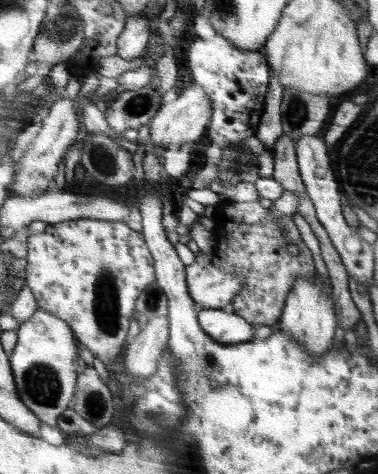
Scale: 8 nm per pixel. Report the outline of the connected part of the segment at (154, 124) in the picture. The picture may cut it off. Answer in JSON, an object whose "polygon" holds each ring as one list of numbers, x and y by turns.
{"polygon":[[193,82,187,88,184,88,176,100,170,103,163,103,150,122,150,140,149,145,163,144,164,149,168,145,177,143,184,145,199,141,202,133,208,130,208,125,212,121,213,101,205,94,205,91]]}

